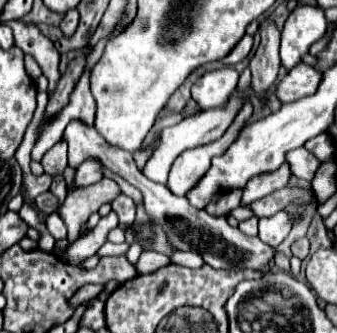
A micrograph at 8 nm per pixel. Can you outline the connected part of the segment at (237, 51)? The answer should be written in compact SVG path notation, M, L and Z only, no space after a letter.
M243 35L243 37L241 37L241 41L231 49L231 53L229 53L227 57L223 57L223 59L221 59L221 63L225 63L225 65L235 65L235 63L243 61L243 59L249 55L251 47L253 47L253 37Z

